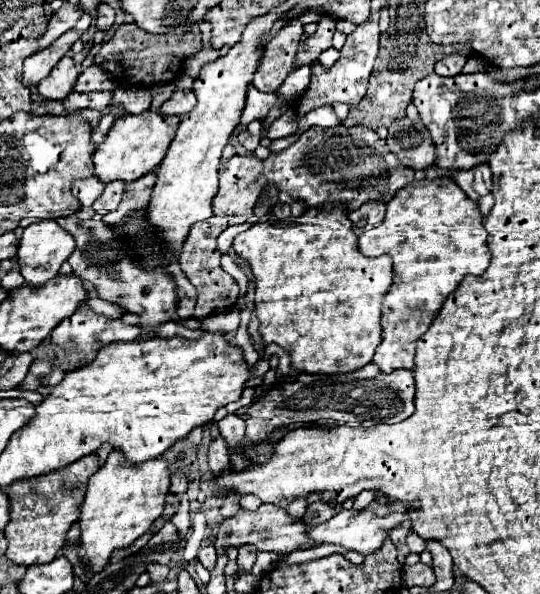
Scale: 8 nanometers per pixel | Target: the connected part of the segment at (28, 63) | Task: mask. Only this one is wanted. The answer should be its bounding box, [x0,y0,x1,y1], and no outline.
[22,29,81,85]

